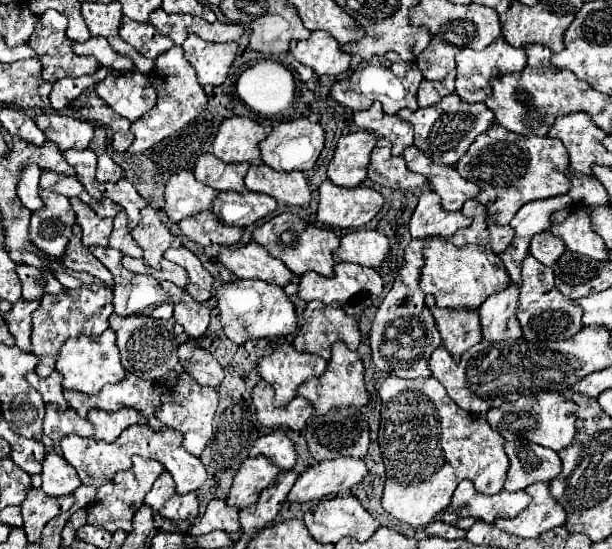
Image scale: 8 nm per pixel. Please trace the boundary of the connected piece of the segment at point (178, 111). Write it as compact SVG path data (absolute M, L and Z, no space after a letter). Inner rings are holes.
M173 46L169 52L155 58L155 68L149 72L149 80L157 90L157 104L153 106L153 110L149 110L145 116L141 116L131 124L131 132L135 134L133 144L127 148L127 152L131 154L145 152L153 144L181 130L187 122L197 118L207 108L207 96L201 84L197 82L197 74L193 66L185 60L181 46Z

